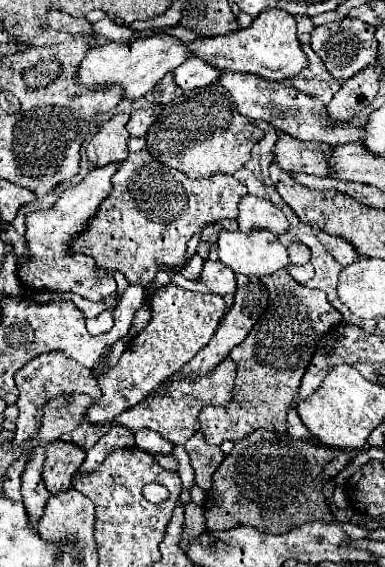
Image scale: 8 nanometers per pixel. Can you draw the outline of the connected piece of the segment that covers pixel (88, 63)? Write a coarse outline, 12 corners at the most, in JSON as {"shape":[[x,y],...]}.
{"shape":[[164,31],[90,49],[78,81],[138,99],[190,57]]}

